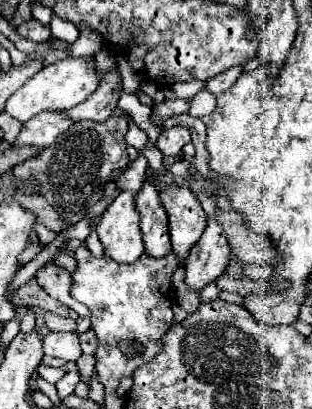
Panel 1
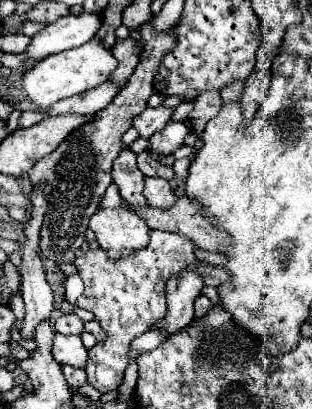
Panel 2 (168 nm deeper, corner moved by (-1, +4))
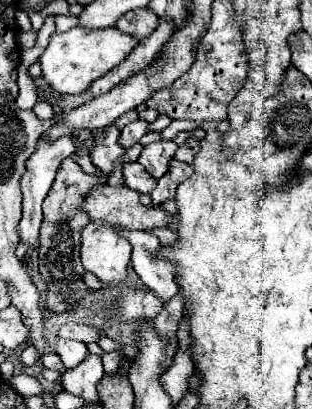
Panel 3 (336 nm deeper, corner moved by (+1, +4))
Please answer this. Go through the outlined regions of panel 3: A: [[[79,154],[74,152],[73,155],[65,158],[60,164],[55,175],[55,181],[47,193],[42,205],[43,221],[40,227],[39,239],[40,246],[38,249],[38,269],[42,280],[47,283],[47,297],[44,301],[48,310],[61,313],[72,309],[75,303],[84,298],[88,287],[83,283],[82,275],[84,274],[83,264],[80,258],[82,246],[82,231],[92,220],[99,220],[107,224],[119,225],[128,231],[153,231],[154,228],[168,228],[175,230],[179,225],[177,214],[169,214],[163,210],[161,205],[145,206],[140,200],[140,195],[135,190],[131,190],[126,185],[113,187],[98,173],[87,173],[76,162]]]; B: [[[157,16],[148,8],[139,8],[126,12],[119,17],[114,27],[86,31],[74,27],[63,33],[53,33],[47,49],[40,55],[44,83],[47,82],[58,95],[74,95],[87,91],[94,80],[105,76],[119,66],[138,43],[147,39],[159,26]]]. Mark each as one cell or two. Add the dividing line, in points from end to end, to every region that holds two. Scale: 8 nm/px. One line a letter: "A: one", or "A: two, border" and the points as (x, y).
A: two, border (106, 182), (97, 185), (84, 202), (83, 208), (91, 220)
B: two, border (114, 27), (123, 33), (131, 35), (138, 42)

